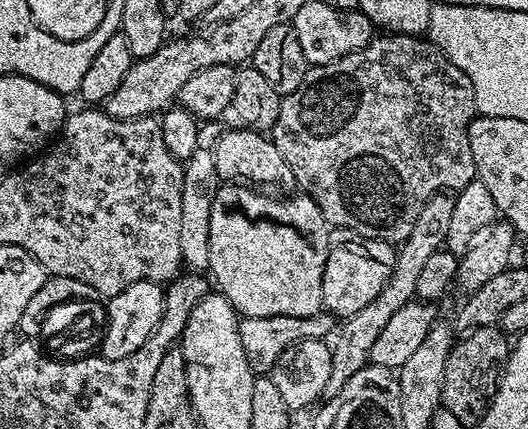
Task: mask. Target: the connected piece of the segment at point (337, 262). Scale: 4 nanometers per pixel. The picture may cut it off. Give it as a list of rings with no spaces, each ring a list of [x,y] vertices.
[[[333,227],[331,231],[328,252],[324,256],[322,302],[333,317],[347,318],[358,314],[364,306],[378,298],[392,273],[397,249],[387,240],[366,238],[349,228]]]

